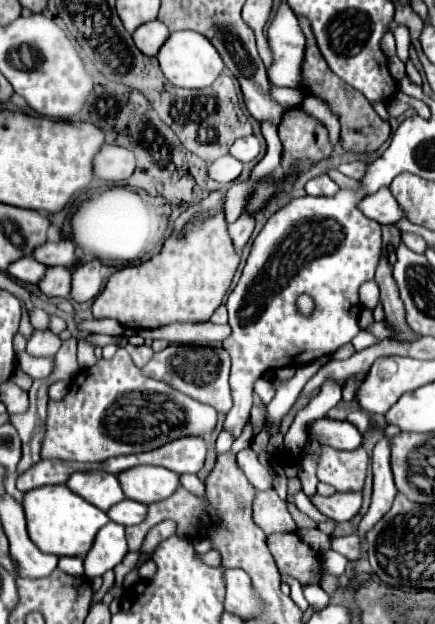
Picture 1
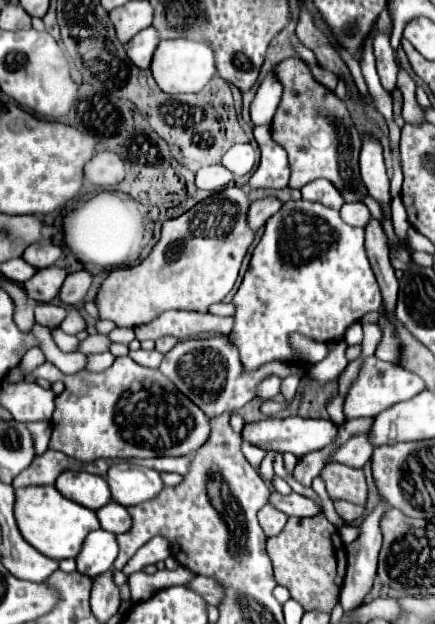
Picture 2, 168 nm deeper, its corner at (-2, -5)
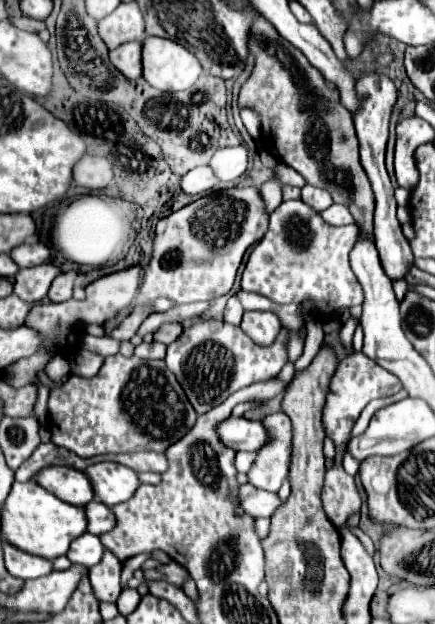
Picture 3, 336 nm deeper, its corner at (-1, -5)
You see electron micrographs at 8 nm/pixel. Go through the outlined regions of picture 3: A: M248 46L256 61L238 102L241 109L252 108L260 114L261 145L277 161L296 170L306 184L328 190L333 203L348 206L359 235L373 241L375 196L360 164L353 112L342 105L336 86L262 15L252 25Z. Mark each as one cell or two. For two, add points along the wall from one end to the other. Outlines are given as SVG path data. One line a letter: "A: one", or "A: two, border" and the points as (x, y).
A: one

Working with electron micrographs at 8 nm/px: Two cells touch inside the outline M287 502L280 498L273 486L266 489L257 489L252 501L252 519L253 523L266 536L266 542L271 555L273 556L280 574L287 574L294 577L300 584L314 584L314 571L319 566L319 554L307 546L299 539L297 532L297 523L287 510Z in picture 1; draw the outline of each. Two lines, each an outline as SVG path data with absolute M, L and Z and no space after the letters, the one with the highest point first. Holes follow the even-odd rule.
M273 486L257 489L252 501L253 523L265 536L275 533L296 533L297 523L287 510L287 502L280 498Z
M275 533L266 542L280 574L294 577L300 584L314 584L314 571L319 566L319 554L307 546L296 533Z

